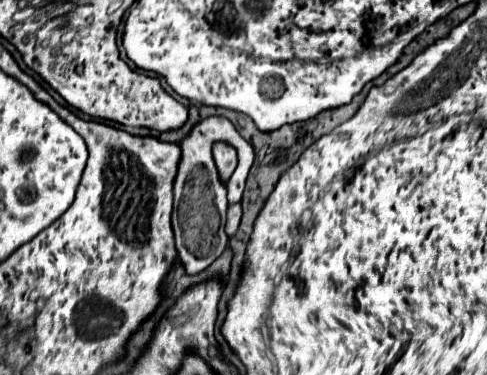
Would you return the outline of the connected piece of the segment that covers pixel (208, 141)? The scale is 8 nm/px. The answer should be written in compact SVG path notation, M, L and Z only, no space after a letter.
M210 115L206 119L198 121L194 125L194 129L184 137L184 141L180 141L180 143L186 143L184 153L182 153L182 169L186 169L190 173L190 161L202 161L202 145L212 145L214 141L226 141L226 143L234 145L236 151L238 151L238 157L242 159L242 167L250 167L252 165L252 161L254 161L254 149L252 149L252 145L246 139L242 139L242 135L238 133L238 129L226 117Z

